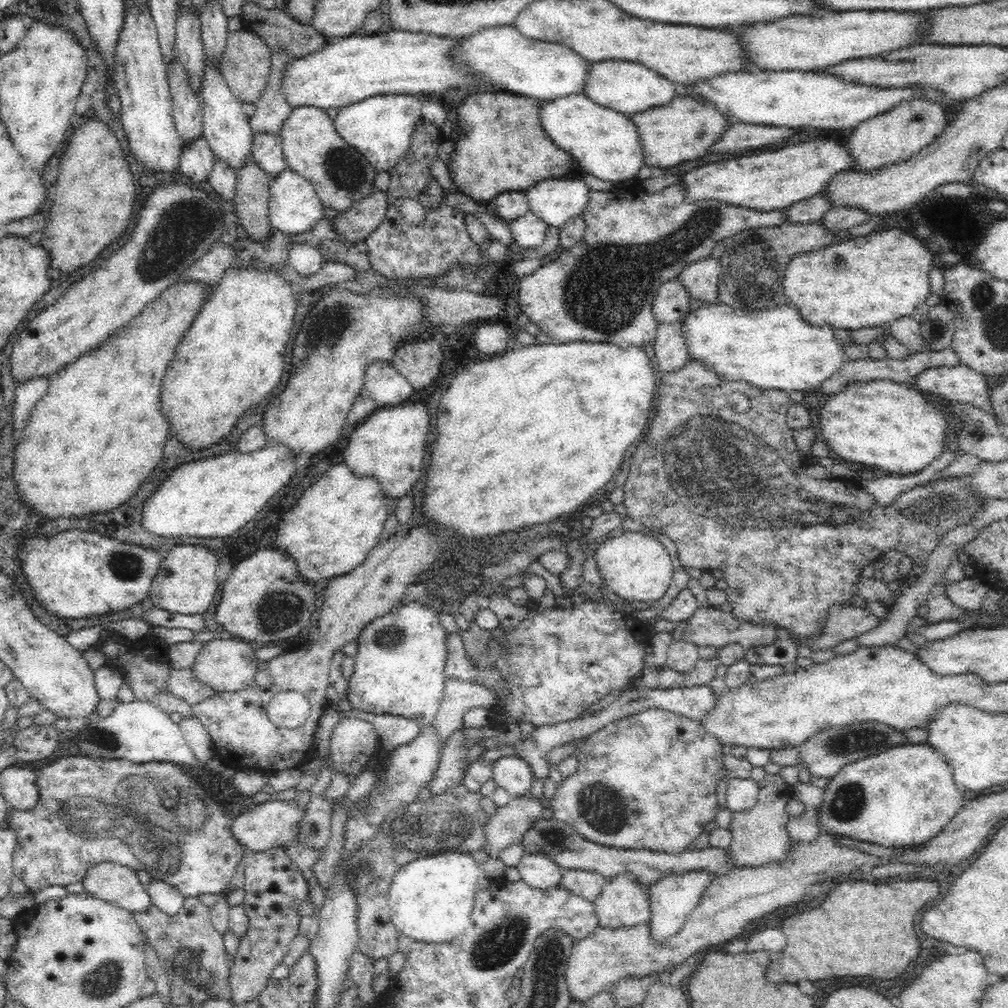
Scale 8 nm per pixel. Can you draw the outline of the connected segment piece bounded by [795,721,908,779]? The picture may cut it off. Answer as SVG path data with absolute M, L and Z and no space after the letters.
M870 721L852 723L846 726L828 727L807 738L795 749L799 754L798 763L806 766L810 776L831 779L845 764L903 744L908 744L903 732L887 724Z

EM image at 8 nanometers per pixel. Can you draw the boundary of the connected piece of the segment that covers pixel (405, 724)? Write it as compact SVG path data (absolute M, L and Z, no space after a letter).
M362 714L362 716L375 726L378 742L381 742L386 751L412 742L422 728L416 720L403 716L393 714Z

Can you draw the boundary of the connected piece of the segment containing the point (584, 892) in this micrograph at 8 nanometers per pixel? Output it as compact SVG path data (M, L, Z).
M562 869L560 885L572 891L572 893L594 902L607 881L600 873Z

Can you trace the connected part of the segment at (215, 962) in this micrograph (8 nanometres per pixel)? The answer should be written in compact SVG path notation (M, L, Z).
M186 897L182 910L172 916L152 904L132 915L160 959L169 980L173 1005L197 1007L209 997L220 994L226 986L229 987L229 970L234 960L227 958L223 935L212 924L210 908L198 897Z

